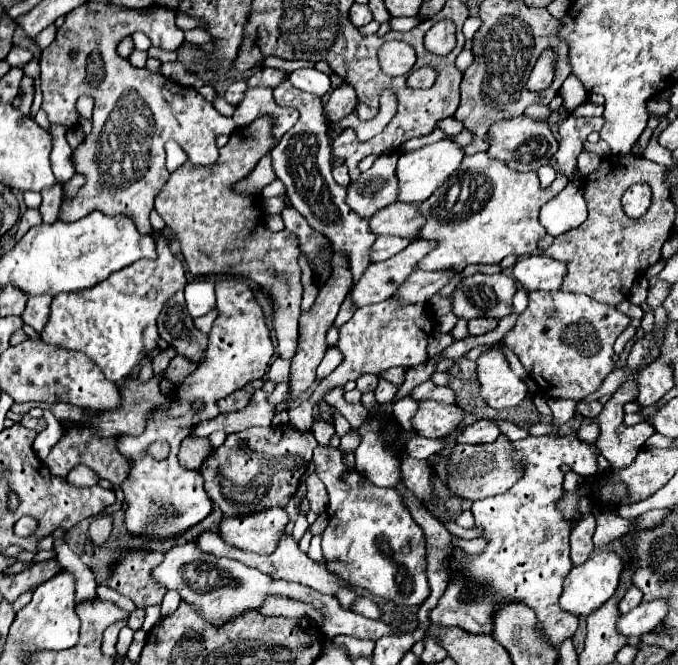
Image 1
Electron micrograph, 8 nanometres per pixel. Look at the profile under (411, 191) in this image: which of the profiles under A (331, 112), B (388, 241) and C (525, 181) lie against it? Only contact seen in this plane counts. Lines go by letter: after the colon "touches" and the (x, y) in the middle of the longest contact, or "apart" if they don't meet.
A: apart
B: apart
C: touches (442, 182)

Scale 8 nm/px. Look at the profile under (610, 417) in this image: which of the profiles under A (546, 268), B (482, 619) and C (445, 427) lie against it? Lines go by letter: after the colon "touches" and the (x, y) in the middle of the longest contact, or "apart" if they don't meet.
A: apart
B: touches (598, 447)
C: apart

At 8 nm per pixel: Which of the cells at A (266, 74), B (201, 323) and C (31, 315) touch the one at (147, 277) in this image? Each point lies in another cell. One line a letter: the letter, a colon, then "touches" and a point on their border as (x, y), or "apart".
A: apart
B: apart
C: touches (48, 316)

